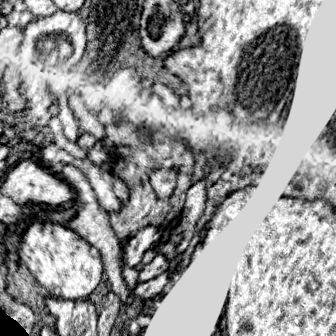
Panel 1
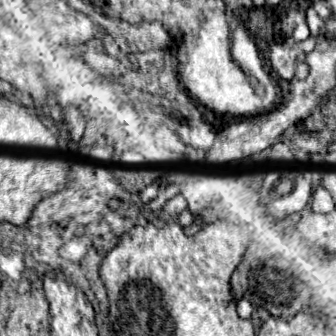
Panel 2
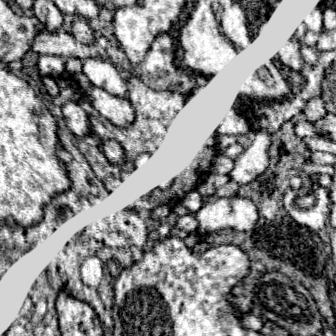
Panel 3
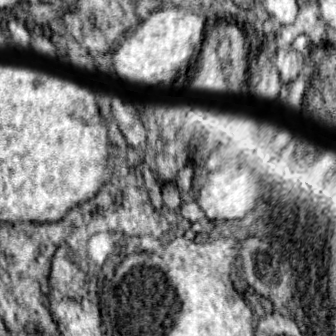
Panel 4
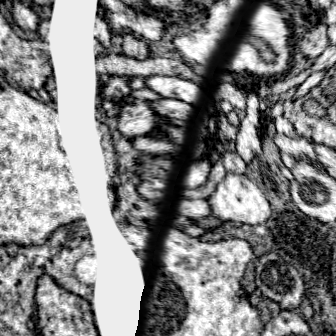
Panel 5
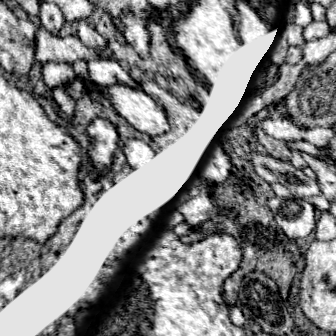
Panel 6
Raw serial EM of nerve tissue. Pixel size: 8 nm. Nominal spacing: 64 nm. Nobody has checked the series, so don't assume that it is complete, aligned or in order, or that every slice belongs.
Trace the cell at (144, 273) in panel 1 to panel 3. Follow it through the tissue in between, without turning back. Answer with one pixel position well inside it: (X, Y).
(74, 114)

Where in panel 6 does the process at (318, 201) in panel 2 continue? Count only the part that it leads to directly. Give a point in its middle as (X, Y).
(327, 230)

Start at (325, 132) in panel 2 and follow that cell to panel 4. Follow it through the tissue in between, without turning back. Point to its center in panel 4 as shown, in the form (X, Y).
(335, 103)

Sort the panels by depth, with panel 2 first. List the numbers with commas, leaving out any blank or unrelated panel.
2, 6, 3, 5, 4, 1

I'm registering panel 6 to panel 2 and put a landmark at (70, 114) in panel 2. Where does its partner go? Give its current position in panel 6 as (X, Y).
(53, 92)

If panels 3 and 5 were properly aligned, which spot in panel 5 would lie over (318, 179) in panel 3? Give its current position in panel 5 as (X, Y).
(311, 176)

